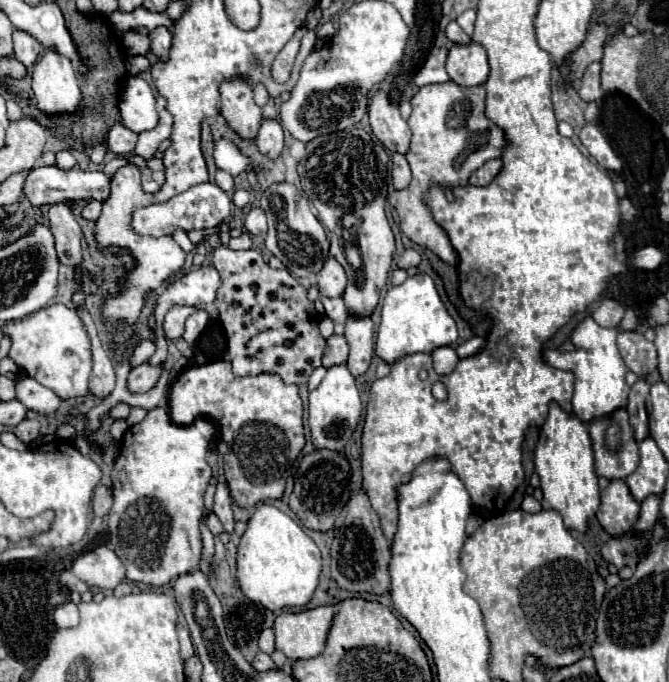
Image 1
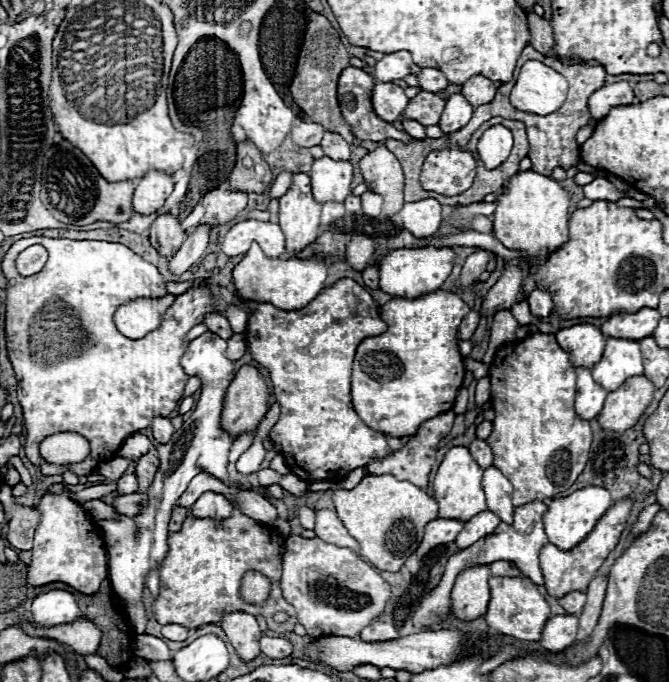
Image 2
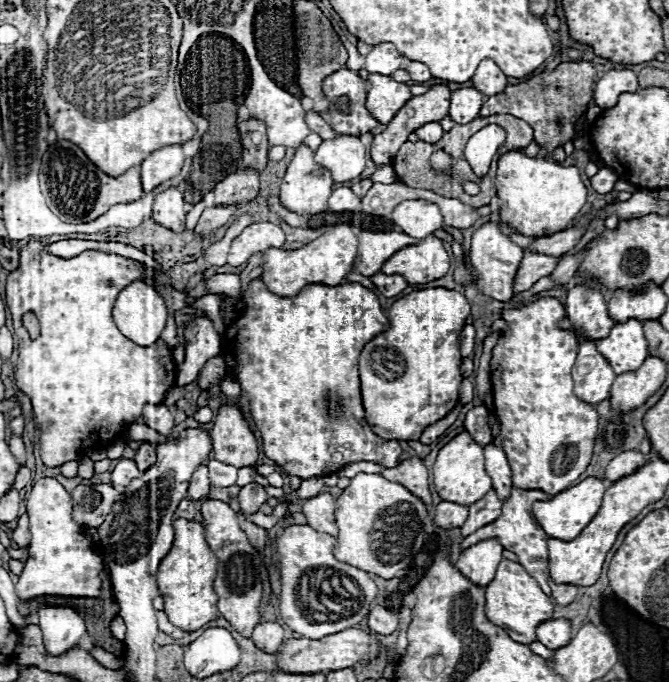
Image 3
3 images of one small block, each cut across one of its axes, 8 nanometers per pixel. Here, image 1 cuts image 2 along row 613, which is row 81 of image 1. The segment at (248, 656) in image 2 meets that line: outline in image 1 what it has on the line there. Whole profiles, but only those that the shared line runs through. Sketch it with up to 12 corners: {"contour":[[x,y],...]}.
{"contour":[[244,78],[220,86],[220,114],[240,138],[252,140],[262,124]]}

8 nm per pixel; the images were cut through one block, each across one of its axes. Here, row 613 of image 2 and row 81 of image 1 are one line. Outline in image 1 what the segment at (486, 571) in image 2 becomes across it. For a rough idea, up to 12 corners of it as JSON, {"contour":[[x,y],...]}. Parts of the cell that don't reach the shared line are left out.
{"contour":[[480,44],[450,46],[446,72],[460,86],[480,86],[490,72]]}

